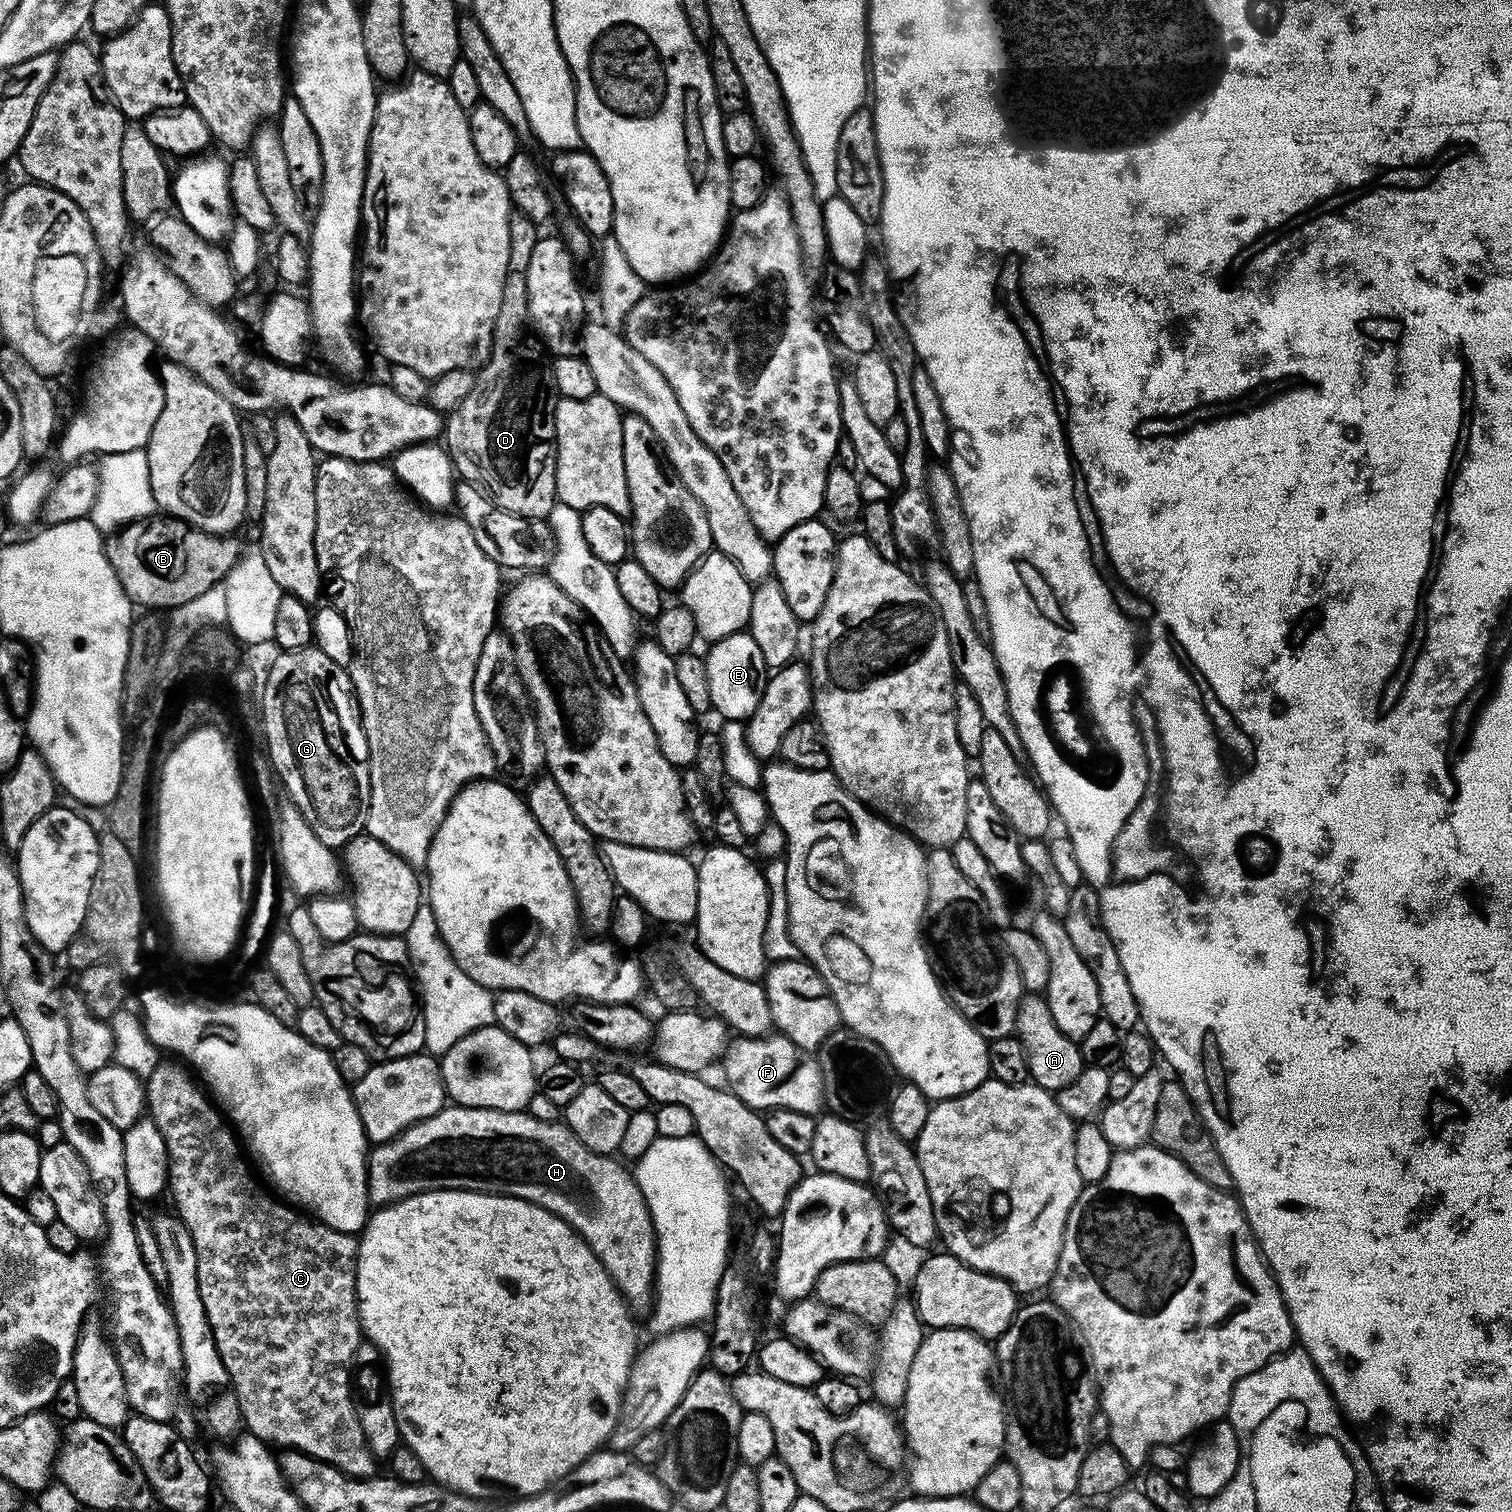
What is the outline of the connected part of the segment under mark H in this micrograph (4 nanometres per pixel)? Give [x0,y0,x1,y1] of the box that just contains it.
[368,1106,656,1309]

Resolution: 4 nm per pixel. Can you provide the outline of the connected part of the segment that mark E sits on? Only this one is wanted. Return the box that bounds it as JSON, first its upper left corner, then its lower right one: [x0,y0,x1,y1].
[706,630,770,721]

